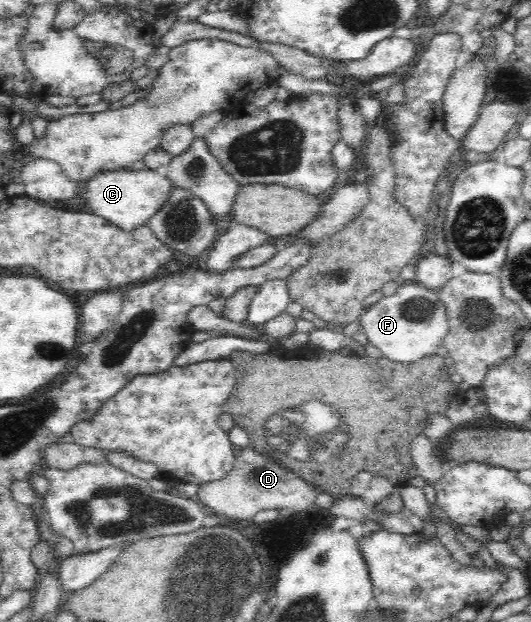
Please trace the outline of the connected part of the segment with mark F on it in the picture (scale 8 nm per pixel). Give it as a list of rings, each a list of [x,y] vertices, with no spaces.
[[[415,281],[401,282],[395,295],[383,296],[378,302],[365,308],[358,321],[361,326],[359,331],[365,333],[368,343],[375,345],[383,357],[400,364],[410,364],[433,354],[433,351],[441,346],[441,341],[447,333],[447,312],[445,312],[443,302],[435,292],[423,288]]]

